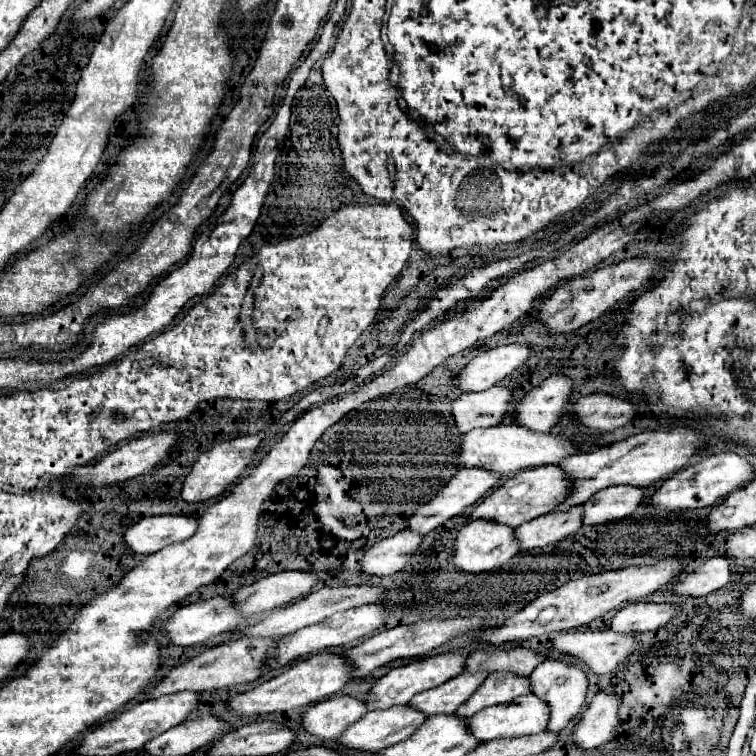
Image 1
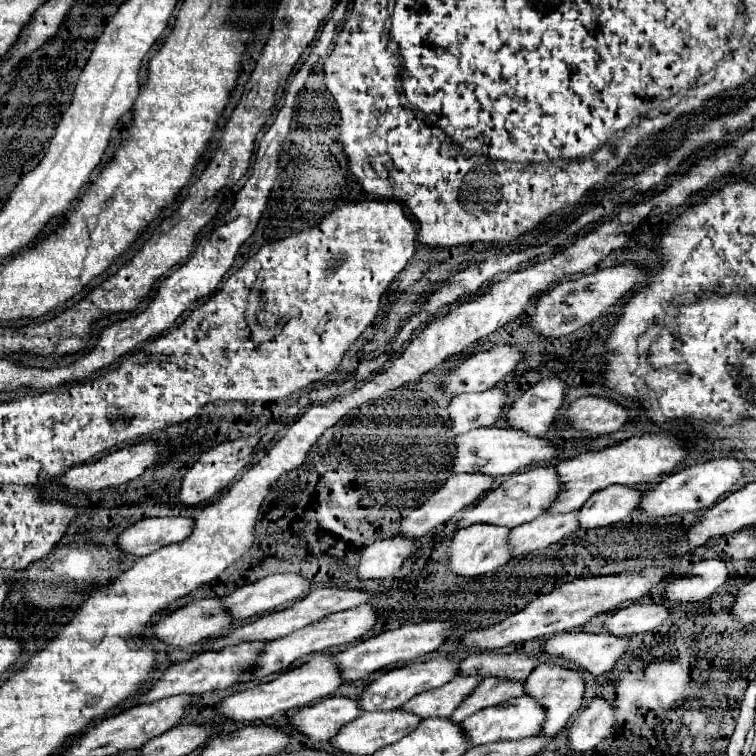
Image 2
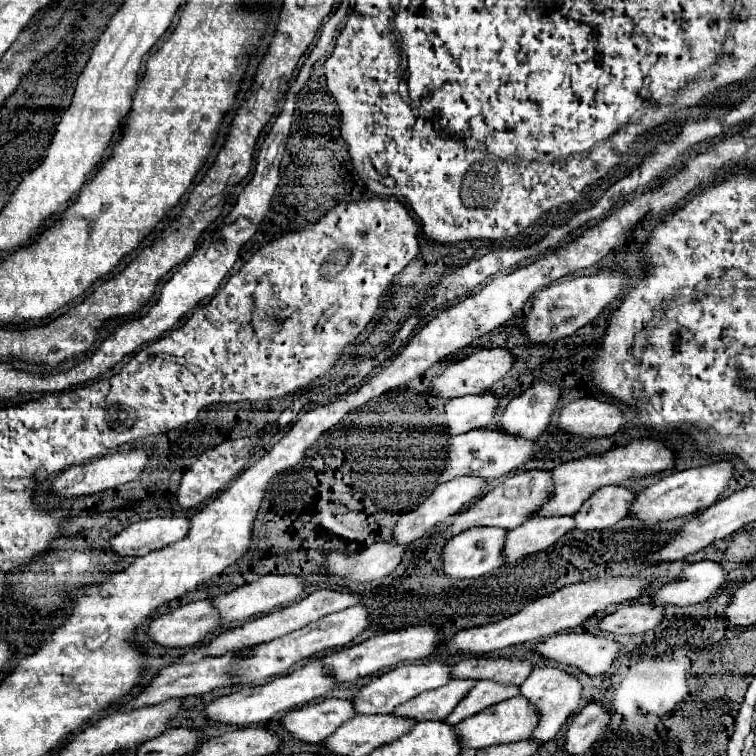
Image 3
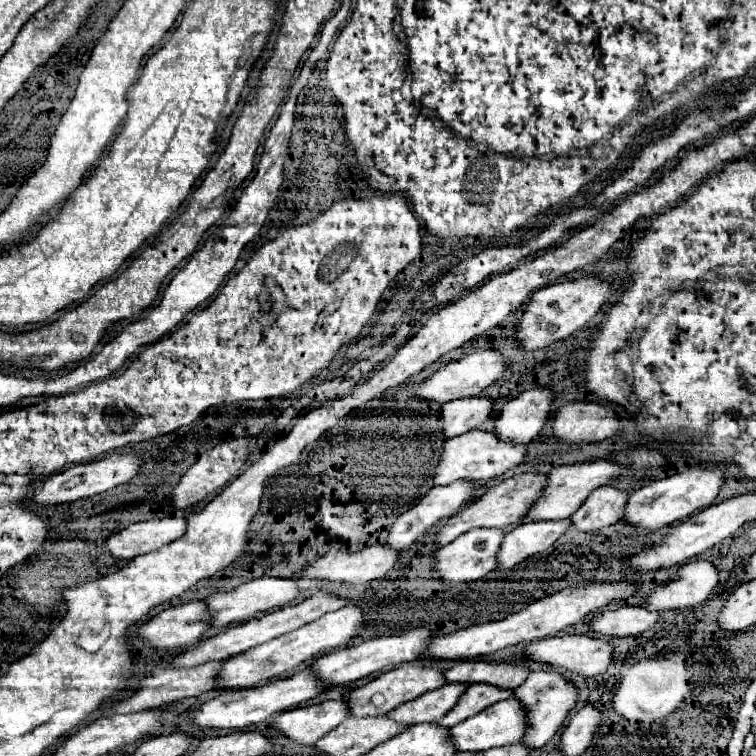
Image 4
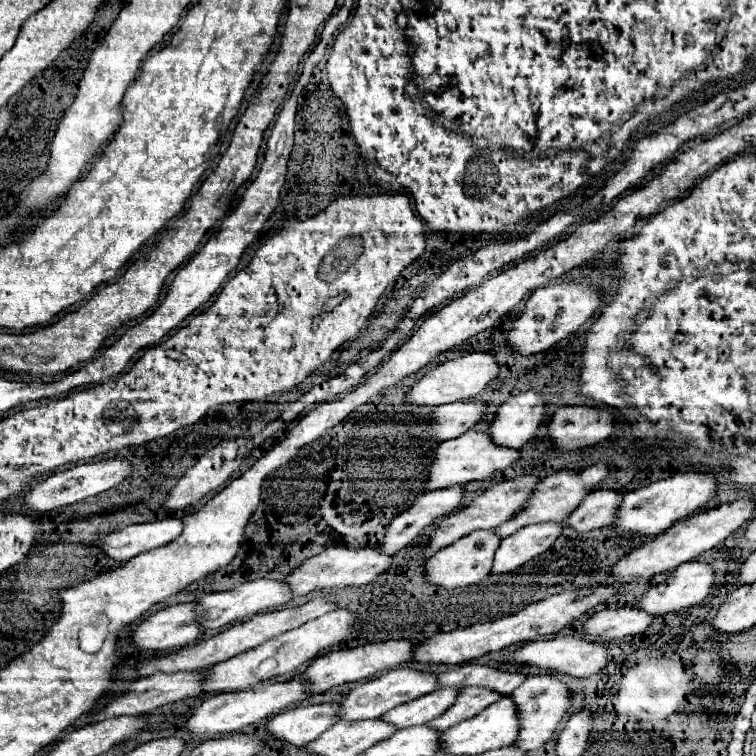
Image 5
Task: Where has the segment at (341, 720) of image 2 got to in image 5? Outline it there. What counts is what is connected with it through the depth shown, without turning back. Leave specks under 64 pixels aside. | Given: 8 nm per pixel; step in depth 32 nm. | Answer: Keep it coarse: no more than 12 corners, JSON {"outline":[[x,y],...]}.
{"outline":[[338,704],[284,710],[266,722],[274,740],[304,746],[336,718]]}

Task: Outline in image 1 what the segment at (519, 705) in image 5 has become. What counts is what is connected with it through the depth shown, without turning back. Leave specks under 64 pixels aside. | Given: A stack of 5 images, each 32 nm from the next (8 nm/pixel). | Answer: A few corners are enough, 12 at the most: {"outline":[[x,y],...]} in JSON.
{"outline":[[544,660],[528,678],[550,706],[546,732],[580,714],[588,678],[580,666]]}

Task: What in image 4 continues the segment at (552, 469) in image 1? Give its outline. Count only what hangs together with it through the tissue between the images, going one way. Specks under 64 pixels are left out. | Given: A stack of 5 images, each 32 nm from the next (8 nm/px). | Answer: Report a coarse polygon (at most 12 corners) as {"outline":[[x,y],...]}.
{"outline":[[520,474],[488,488],[438,528],[442,548],[472,528],[516,524],[546,476]]}

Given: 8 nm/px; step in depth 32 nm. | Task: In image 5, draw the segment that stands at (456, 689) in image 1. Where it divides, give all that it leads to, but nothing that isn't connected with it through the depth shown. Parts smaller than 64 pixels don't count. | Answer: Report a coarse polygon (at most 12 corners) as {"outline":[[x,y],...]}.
{"outline":[[454,688],[434,690],[392,708],[382,720],[396,728],[428,724],[456,700]]}

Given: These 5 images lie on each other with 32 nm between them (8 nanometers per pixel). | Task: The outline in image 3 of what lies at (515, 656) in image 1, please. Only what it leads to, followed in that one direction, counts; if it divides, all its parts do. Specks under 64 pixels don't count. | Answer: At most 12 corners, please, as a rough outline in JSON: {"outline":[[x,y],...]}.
{"outline":[[464,656],[452,678],[494,680],[520,686],[530,662],[518,658]]}

